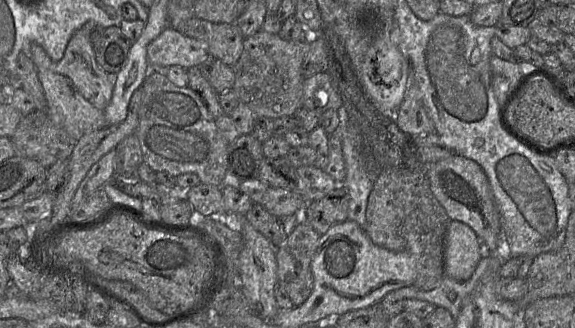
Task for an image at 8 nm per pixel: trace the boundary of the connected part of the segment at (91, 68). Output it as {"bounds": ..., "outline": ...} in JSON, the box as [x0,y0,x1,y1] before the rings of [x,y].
{"bounds":[28,28,114,111],"outline":[[[82,28],[73,34],[65,48],[62,59],[58,62],[53,61],[43,47],[37,43],[30,44],[28,47],[28,56],[33,61],[37,70],[50,70],[70,79],[76,90],[95,108],[104,111],[110,103],[114,88],[114,79],[97,64],[93,44],[82,31]]]}

